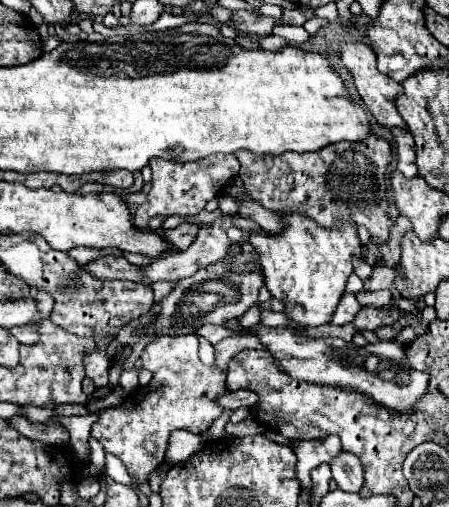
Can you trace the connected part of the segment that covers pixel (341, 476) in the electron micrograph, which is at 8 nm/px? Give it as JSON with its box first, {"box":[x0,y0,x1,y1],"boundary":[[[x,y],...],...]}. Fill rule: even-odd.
{"box":[331,451,363,491],"boundary":[[[341,451],[337,455],[337,459],[331,463],[331,471],[333,471],[333,479],[335,479],[339,489],[343,489],[343,491],[361,491],[363,465],[355,455],[351,455],[347,451]]]}

